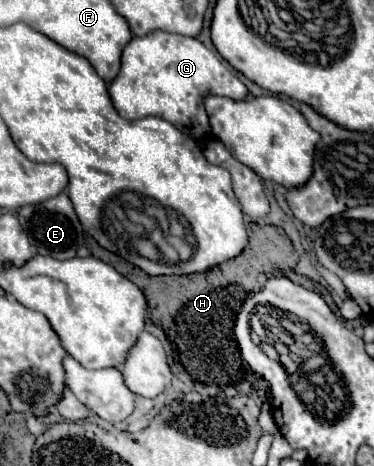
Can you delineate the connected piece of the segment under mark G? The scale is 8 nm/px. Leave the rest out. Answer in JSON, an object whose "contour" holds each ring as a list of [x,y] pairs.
{"contour":[[[154,31],[146,37],[134,37],[126,45],[122,53],[120,73],[108,85],[108,91],[116,111],[124,119],[142,119],[148,115],[156,115],[160,119],[168,119],[168,123],[172,123],[176,129],[184,131],[188,137],[194,137],[194,139],[204,139],[210,135],[208,113],[204,109],[204,99],[208,95],[222,95],[236,101],[244,101],[248,97],[246,85],[208,47],[204,47],[194,37],[184,37],[176,33],[166,33],[166,31]]]}

